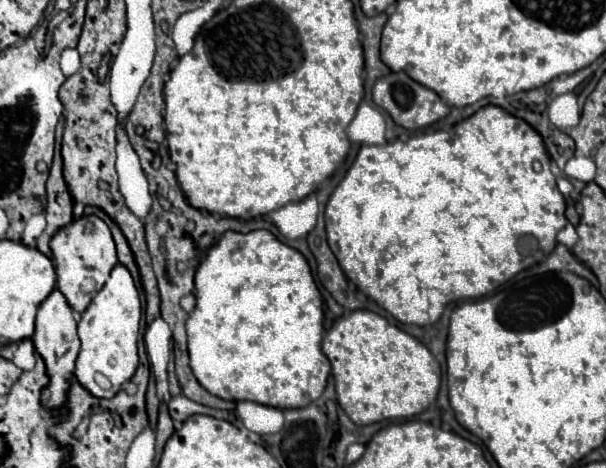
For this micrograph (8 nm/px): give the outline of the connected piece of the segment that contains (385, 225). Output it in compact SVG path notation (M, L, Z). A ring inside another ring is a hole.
M488 104L488 106L480 108L478 112L474 112L470 118L454 124L450 130L420 132L420 134L410 136L408 140L396 140L396 142L384 144L384 146L362 146L352 168L348 170L344 180L332 192L324 214L326 214L328 244L334 252L334 256L338 258L340 268L366 296L370 296L374 300L372 304L382 312L376 312L372 308L366 309L382 316L386 312L390 312L402 324L427 326L434 324L442 316L448 302L480 298L480 296L496 290L500 284L508 282L520 270L527 269L531 265L539 263L544 256L548 256L556 246L556 234L568 222L564 216L564 210L566 210L566 202L564 202L564 196L556 188L556 176L550 170L550 156L546 152L544 138L526 120L516 120L516 116L508 116L508 112L504 112L504 108ZM534 162L540 164L540 170L534 170Z

